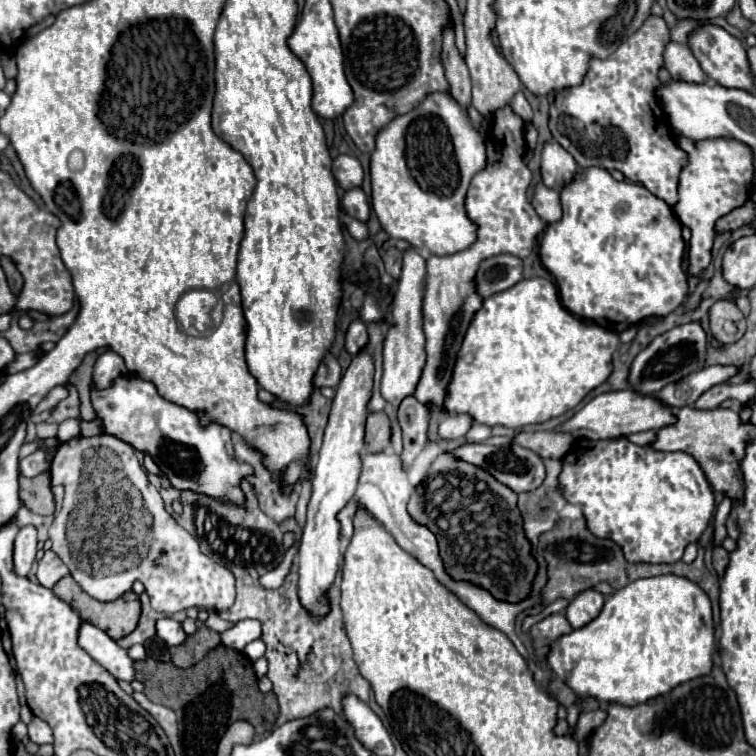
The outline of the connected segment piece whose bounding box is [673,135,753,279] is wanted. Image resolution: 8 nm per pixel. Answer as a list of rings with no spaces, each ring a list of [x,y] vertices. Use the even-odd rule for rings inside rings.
[[[677,135],[677,145],[687,151],[689,165],[681,171],[679,181],[679,203],[675,205],[675,215],[679,221],[691,229],[689,241],[689,267],[687,275],[699,277],[711,263],[711,245],[713,245],[713,225],[719,217],[727,215],[731,209],[743,205],[753,189],[753,163],[751,151],[739,141],[731,139],[713,139],[713,141],[689,141]]]

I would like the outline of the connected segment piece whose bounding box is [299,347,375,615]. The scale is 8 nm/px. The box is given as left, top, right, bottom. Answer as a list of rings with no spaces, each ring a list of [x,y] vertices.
[[[363,347],[349,363],[333,405],[329,413],[329,423],[325,427],[325,437],[321,451],[315,461],[313,471],[313,495],[307,505],[307,523],[301,535],[301,549],[299,549],[299,597],[301,605],[311,609],[317,615],[329,611],[325,601],[325,591],[335,579],[341,559],[341,541],[339,541],[339,511],[353,499],[359,473],[361,473],[361,457],[363,457],[363,437],[365,437],[365,419],[367,419],[367,405],[373,395],[373,375],[375,365],[373,357],[367,347]]]

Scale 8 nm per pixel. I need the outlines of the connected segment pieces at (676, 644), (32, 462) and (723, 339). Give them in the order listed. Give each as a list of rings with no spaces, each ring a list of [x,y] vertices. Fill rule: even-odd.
[[[661,575],[637,579],[611,593],[601,613],[591,623],[549,643],[547,665],[571,687],[579,699],[593,697],[601,703],[619,703],[631,707],[649,701],[651,697],[669,693],[673,687],[685,681],[707,675],[713,667],[715,651],[717,647],[709,597],[703,593],[703,589],[699,589],[699,585],[687,581],[685,577]]]
[[[43,449],[31,453],[29,457],[21,459],[19,463],[19,469],[21,469],[21,475],[25,477],[37,477],[39,473],[47,471],[49,469],[49,461],[47,461],[47,453]]]
[[[717,301],[711,309],[711,335],[721,343],[721,345],[729,345],[739,341],[739,337],[743,337],[745,333],[745,317],[743,313],[737,309],[737,305],[733,301]],[[725,321],[731,321],[737,327],[737,333],[727,333],[725,331]]]

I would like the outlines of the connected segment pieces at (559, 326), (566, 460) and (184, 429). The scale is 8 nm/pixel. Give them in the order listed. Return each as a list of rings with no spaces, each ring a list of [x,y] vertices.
[[[523,279],[503,293],[487,297],[483,307],[475,313],[447,385],[443,411],[451,415],[471,415],[473,423],[489,427],[503,425],[517,429],[523,425],[545,423],[573,409],[591,389],[599,387],[609,377],[617,345],[619,336],[614,331],[571,315],[561,305],[557,287],[549,279]]]
[[[617,437],[611,441],[583,441],[583,439],[579,439],[571,445],[569,453],[561,459],[561,463],[563,463],[563,469],[559,475],[559,491],[563,493],[563,497],[567,497],[569,503],[581,507],[585,521],[587,521],[587,529],[591,529],[591,533],[595,533],[595,537],[607,537],[607,539],[615,541],[623,549],[623,555],[627,557],[627,561],[631,561],[631,563],[677,563],[677,561],[681,561],[685,547],[689,543],[699,541],[699,537],[703,535],[703,531],[707,529],[707,525],[713,517],[713,511],[715,511],[713,489],[711,489],[711,485],[707,485],[707,477],[703,477],[703,469],[699,469],[699,465],[695,465],[695,457],[691,457],[689,453],[657,451],[657,449],[651,449],[651,445],[641,447],[641,445],[631,443],[627,437]]]
[[[133,375],[117,377],[113,385],[103,391],[97,391],[91,383],[91,401],[105,431],[143,453],[147,451],[173,487],[213,495],[219,501],[243,501],[239,481],[253,469],[235,461],[231,431],[227,427],[215,421],[201,425],[195,411],[167,401],[151,381]]]

